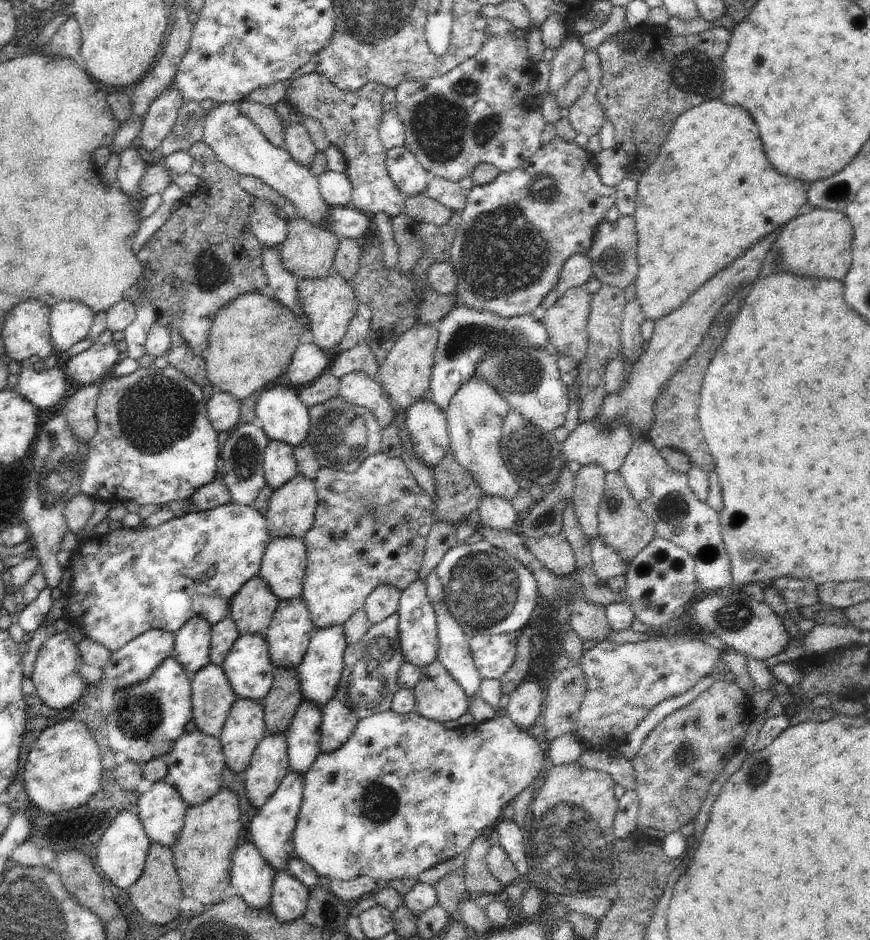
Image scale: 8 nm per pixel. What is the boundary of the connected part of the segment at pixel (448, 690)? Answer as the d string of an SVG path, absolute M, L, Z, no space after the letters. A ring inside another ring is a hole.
M438 658L423 668L413 691L415 711L438 722L459 719L471 701Z

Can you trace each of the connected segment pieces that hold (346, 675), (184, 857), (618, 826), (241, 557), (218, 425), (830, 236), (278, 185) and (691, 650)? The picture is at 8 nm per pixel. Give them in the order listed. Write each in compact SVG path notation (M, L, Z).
M396 612L386 620L371 625L358 642L345 648L341 679L334 698L351 708L359 719L390 709L392 698L400 689L396 678L404 663L404 656L400 652L398 624L399 616Z
M220 787L216 796L200 806L188 807L184 828L172 846L174 868L184 896L198 900L206 908L224 899L224 890L230 884L232 854L240 838L240 830L242 822L238 796L227 788Z
M627 789L620 797L612 830L615 840L628 839L632 832L637 831L639 804L638 793L635 789Z
M236 502L219 506L211 511L199 511L188 513L181 517L174 517L155 528L144 528L142 526L141 528L133 529L114 525L112 527L112 532L102 536L94 535L83 544L77 544L73 550L69 567L67 568L70 570L70 574L72 574L72 584L70 584L68 592L64 594L68 606L64 616L66 620L72 624L71 626L77 626L80 629L83 628L86 638L90 638L90 640L102 644L106 650L110 650L110 652L113 653L130 643L131 640L134 640L137 636L144 634L144 632L148 632L148 630L164 629L166 632L173 632L176 634L192 616L200 616L200 618L204 618L210 626L214 626L229 615L231 600L236 596L240 588L252 577L259 574L264 551L270 542L270 532L268 532L266 526L265 516L260 514L256 508L253 508L252 505L242 506Z
M226 392L216 393L207 400L208 418L216 432L232 432L238 422L241 400Z
M812 209L810 212L798 215L776 236L772 248L768 250L758 279L770 274L782 274L784 270L796 272L798 276L814 274L820 278L836 278L844 280L851 267L854 233L848 216L832 210Z
M219 103L205 117L202 141L225 164L225 168L234 169L239 175L260 178L264 184L292 202L299 218L326 230L324 218L332 206L322 198L318 178L309 167L296 162L284 148L274 146L260 132L256 123L248 120L234 103Z
M674 635L671 639L668 636L655 636L651 639L646 639L644 641L630 642L624 644L616 644L616 642L611 640L602 640L602 642L596 644L594 648L586 650L583 652L583 656L580 660L584 676L587 680L588 690L586 691L584 700L581 704L581 709L579 710L578 718L576 719L576 726L574 731L580 736L581 740L585 745L596 745L597 747L613 747L614 745L624 742L626 735L630 734L638 726L638 724L648 715L648 713L660 702L668 700L672 697L682 696L686 694L690 688L694 688L702 678L706 678L722 658L722 652L718 648L714 648L710 644L706 644L702 639L690 640L687 636Z

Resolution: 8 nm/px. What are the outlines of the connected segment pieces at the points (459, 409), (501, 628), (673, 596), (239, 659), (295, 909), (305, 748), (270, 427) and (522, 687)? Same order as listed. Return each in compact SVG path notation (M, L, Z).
M476 378L460 387L445 413L450 432L449 451L456 462L468 470L482 494L510 501L518 494L519 488L500 452L501 430L509 413L508 408L508 402L484 378Z
M486 539L454 545L442 556L434 572L442 581L450 614L469 638L474 638L476 633L488 636L520 633L532 622L542 601L532 571Z
M657 535L652 539L652 542L645 546L636 556L630 561L629 568L627 573L625 574L626 577L626 595L628 599L628 603L632 608L632 612L634 613L635 618L638 618L642 623L648 624L648 626L652 626L656 632L663 632L666 629L666 626L672 618L676 618L674 612L678 610L678 608L690 607L690 605L694 602L694 592L696 592L697 586L694 585L696 582L696 574L695 574L695 562L688 550L684 547L678 546L678 544L674 542L670 542L670 540L664 540L662 537L658 537Z
M240 635L222 668L236 698L262 702L271 689L275 669L264 635Z
M287 870L276 873L270 909L282 924L303 918L309 903L309 888Z
M303 700L284 734L288 741L288 773L294 772L304 778L321 753L320 708L308 700Z
M274 384L263 389L258 395L255 415L270 440L286 442L296 448L308 436L309 408L303 406L292 387Z
M538 680L521 682L500 713L511 718L518 728L535 732L534 724L542 714L542 706L545 704L545 688L545 683Z

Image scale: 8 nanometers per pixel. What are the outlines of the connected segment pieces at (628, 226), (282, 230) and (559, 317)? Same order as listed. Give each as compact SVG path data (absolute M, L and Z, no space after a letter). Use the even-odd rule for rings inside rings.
M622 216L610 222L606 219L598 224L592 237L592 244L587 255L590 257L593 274L604 286L614 286L624 290L635 284L638 272L637 263L637 236L633 216Z
M255 198L250 201L250 224L264 249L275 249L282 246L282 243L288 238L288 220L280 218L276 214L277 206Z
M586 285L571 288L560 296L553 306L543 313L542 324L546 327L546 338L549 347L558 355L570 356L577 363L586 356L588 346L588 316L593 294L586 289Z

